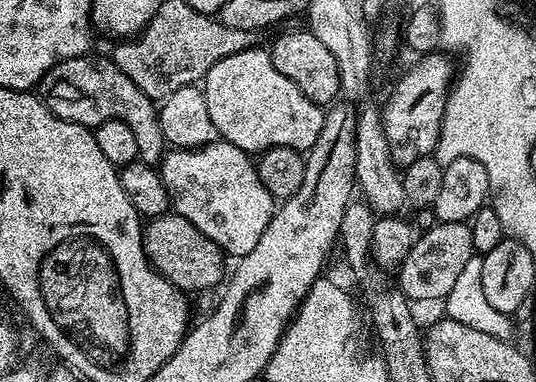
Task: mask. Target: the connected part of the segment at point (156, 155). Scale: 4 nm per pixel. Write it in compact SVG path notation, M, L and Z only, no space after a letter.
M86 53L80 55L78 59L64 59L62 63L55 64L41 78L39 84L40 99L48 105L49 112L53 115L58 115L60 119L66 119L90 129L103 125L112 119L118 119L131 125L131 133L135 133L135 141L139 144L140 162L160 164L161 160L165 158L167 144L163 137L158 104L149 99L147 93L143 93L143 89L139 89L139 85L135 85L135 81L131 81L131 77L127 77L127 73L123 73L123 69L115 66L112 58L92 59L91 56L92 54Z

